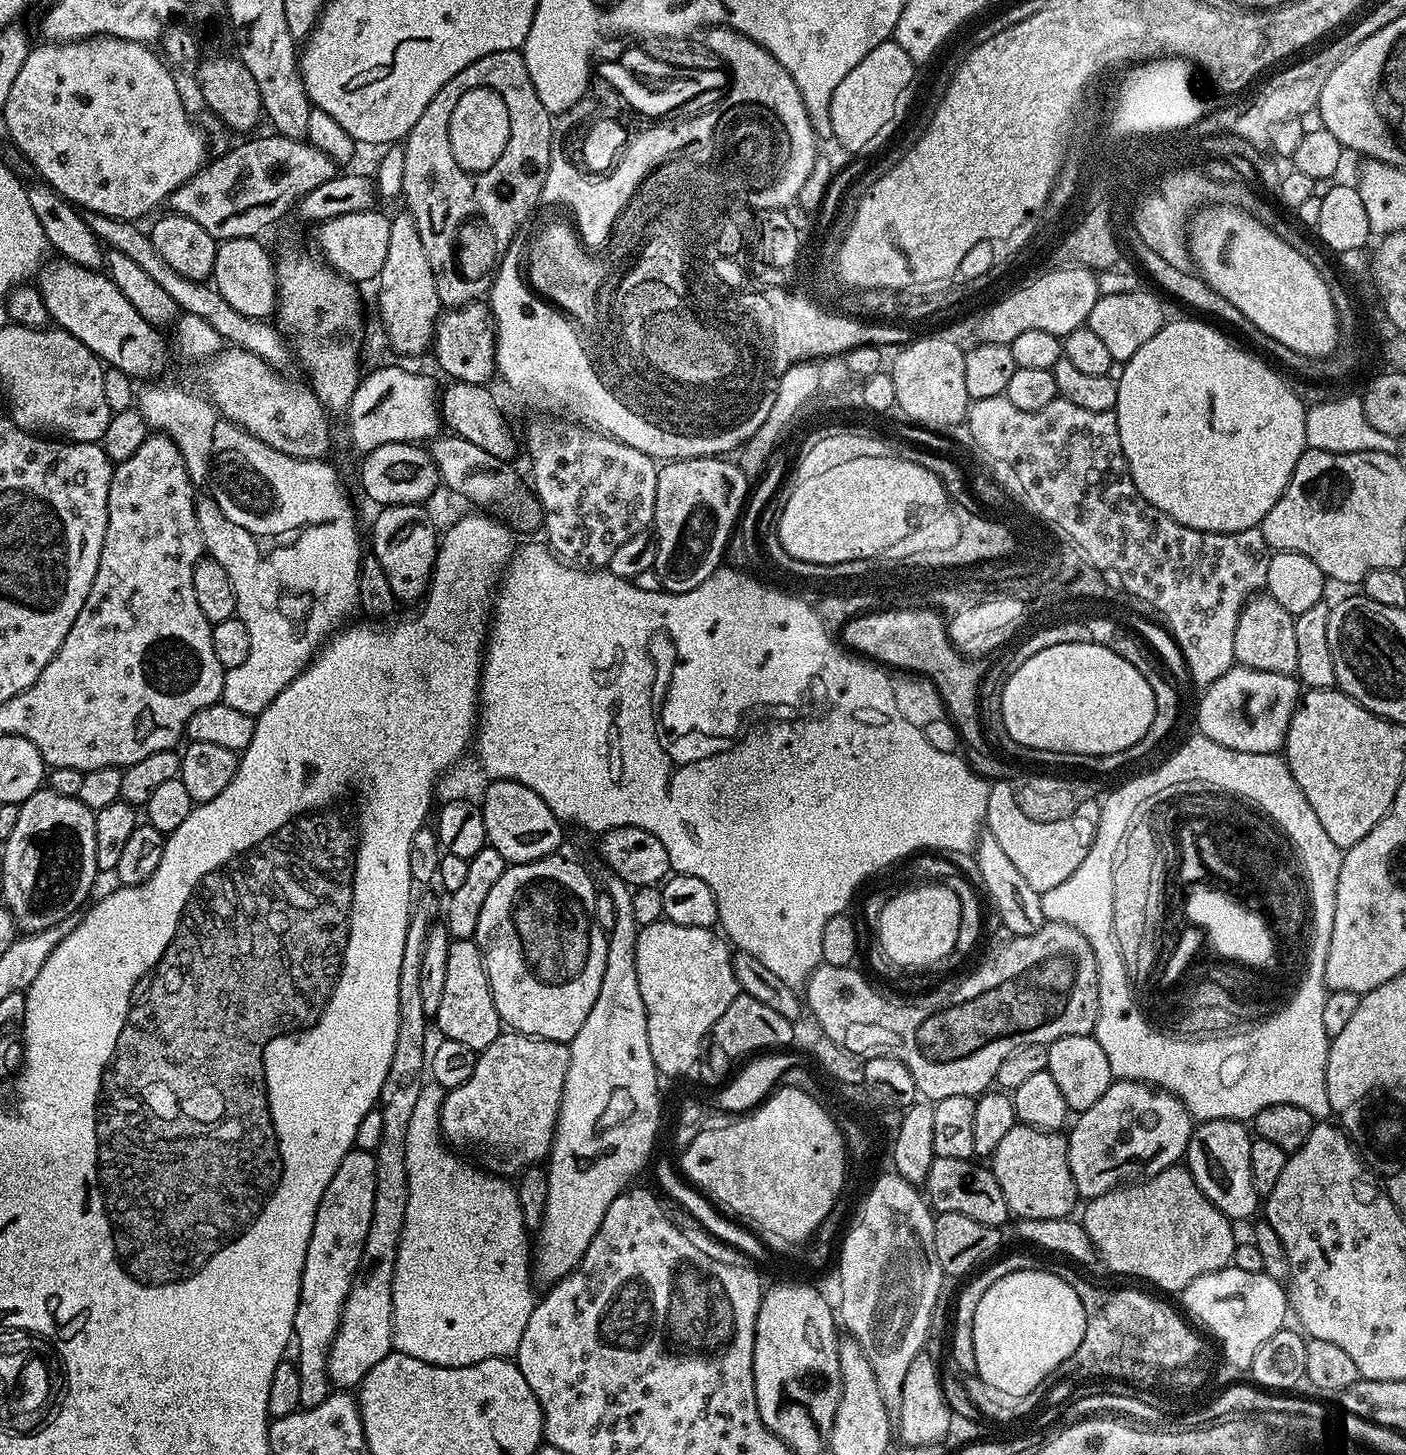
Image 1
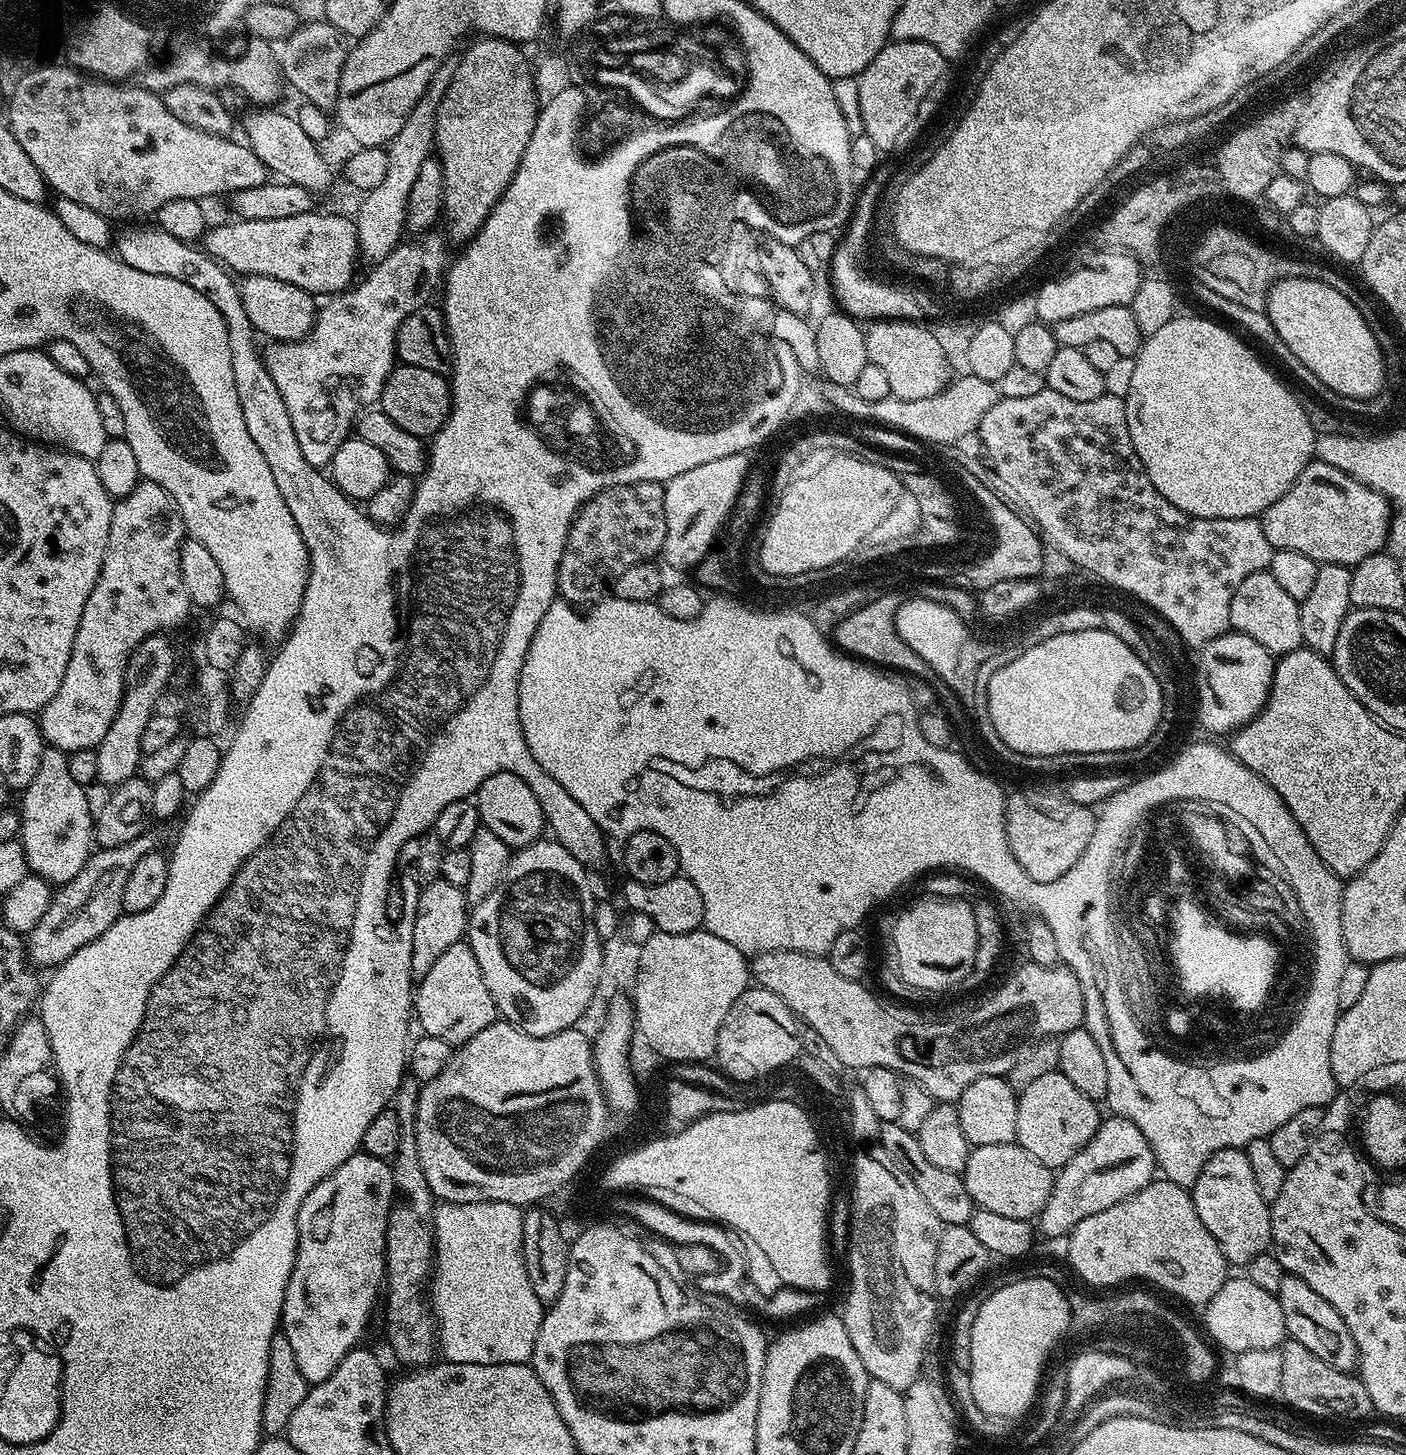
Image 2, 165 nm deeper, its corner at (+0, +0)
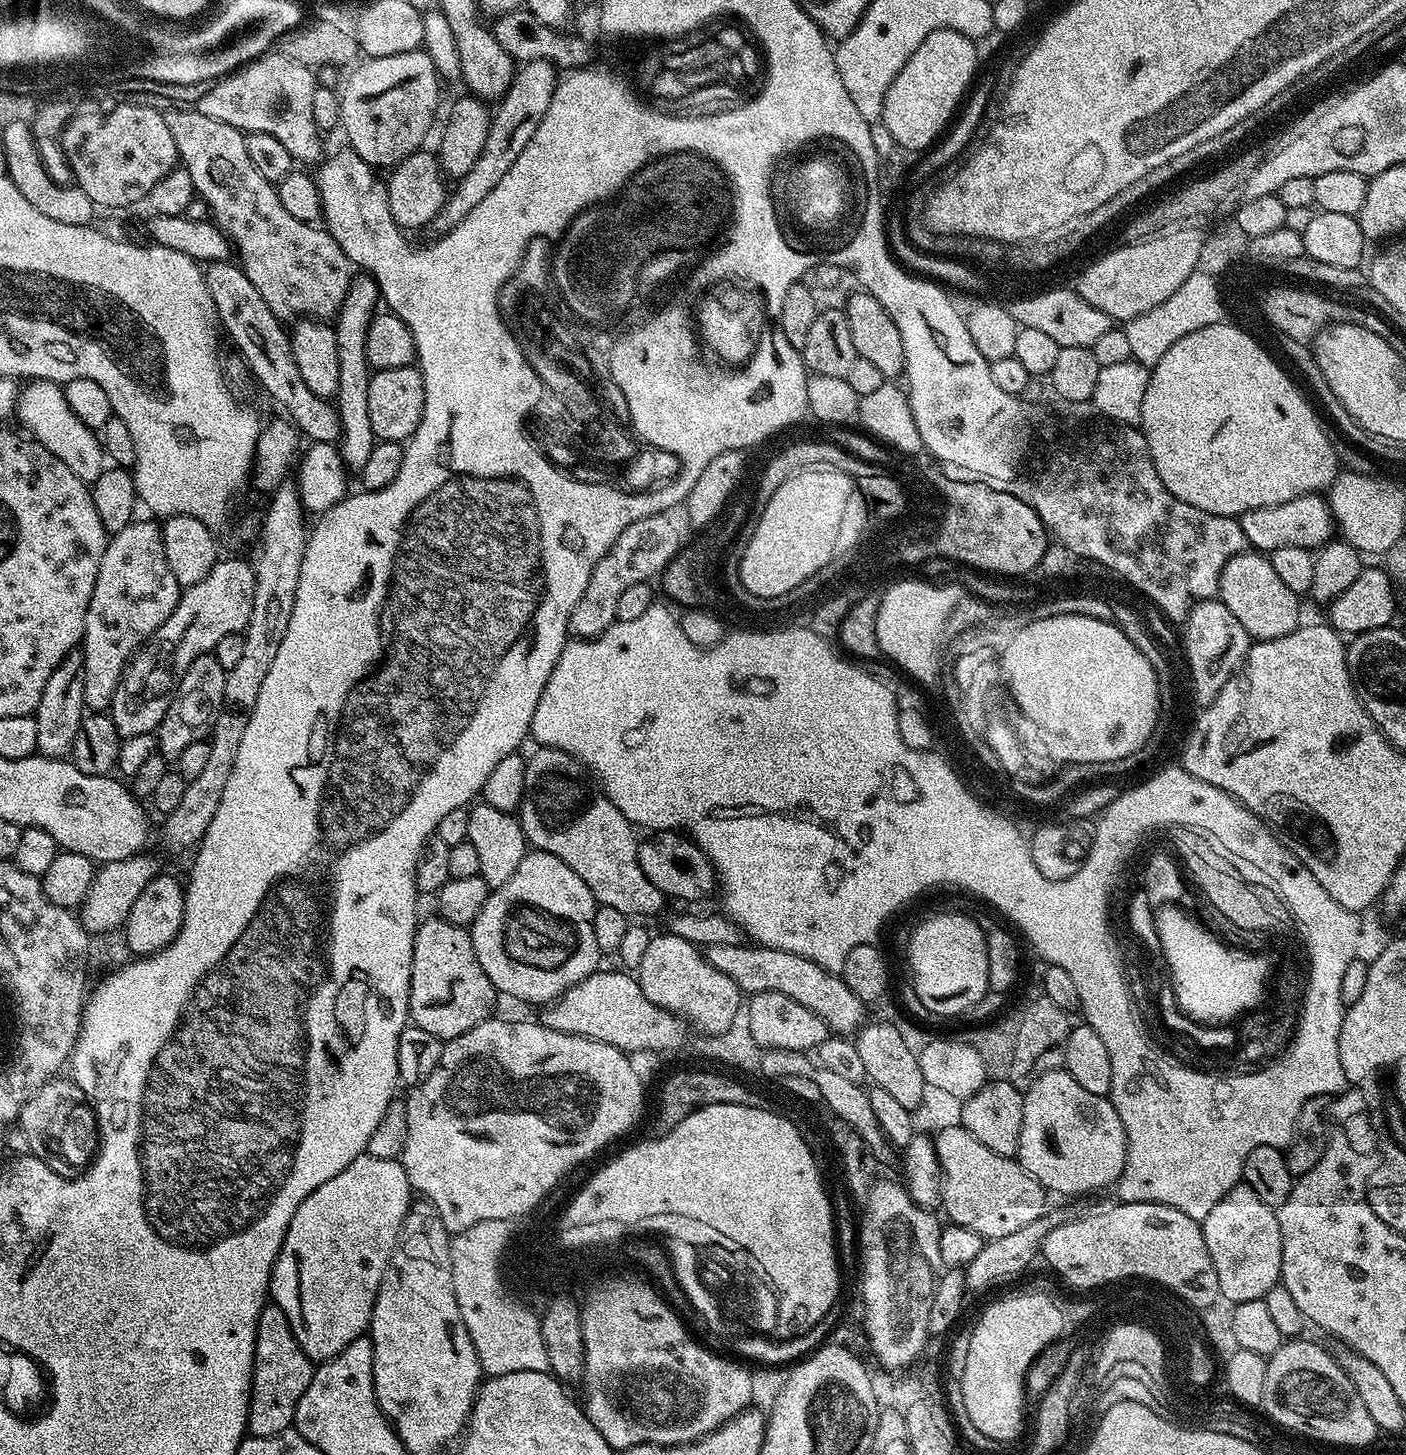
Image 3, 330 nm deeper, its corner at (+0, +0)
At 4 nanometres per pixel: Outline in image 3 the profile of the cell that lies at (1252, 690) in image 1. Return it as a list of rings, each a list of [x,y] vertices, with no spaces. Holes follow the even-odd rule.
[[[1219,598],[1195,604],[1188,612],[1188,619],[1183,621],[1182,628],[1182,645],[1186,668],[1190,673],[1190,688],[1196,691],[1201,705],[1207,706],[1244,663],[1250,647],[1250,637],[1242,622],[1238,622],[1238,618],[1226,610]]]

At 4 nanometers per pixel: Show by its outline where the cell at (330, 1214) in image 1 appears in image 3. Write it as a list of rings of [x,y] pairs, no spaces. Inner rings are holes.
[[[365,1154],[350,1162],[342,1174],[334,1174],[330,1182],[322,1182],[322,1186],[294,1210],[282,1250],[272,1267],[270,1300],[286,1314],[286,1322],[290,1322],[294,1338],[298,1338],[298,1346],[302,1346],[313,1362],[323,1362],[342,1354],[350,1342],[369,1331],[384,1271],[413,1200],[412,1187],[399,1160]]]

